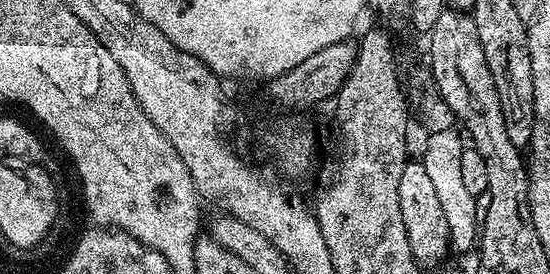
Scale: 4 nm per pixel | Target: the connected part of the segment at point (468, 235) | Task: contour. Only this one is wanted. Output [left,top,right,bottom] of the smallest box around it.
[421,128,481,254]

